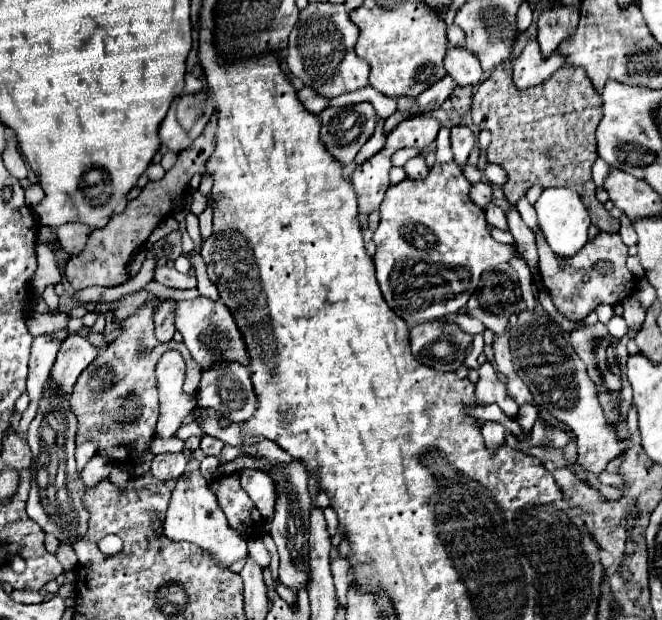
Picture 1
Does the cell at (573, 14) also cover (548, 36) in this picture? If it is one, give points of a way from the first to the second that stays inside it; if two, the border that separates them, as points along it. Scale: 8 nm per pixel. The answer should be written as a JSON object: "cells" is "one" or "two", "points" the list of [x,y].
{"cells":"one","points":[[572,24]]}

